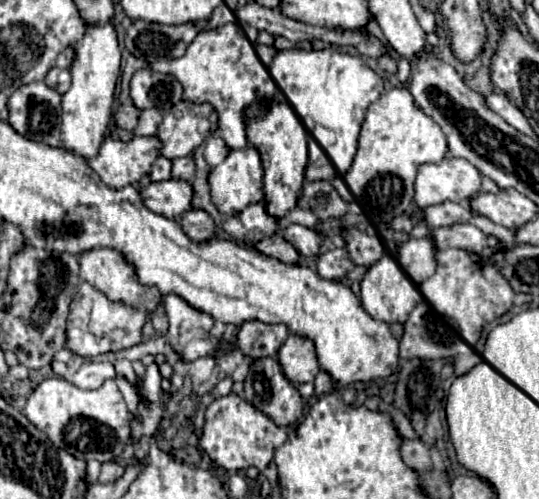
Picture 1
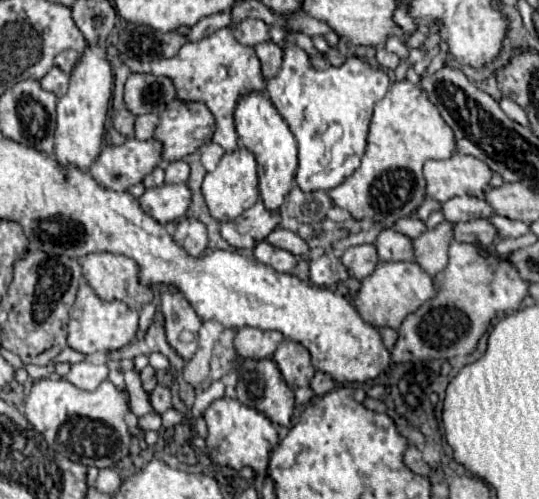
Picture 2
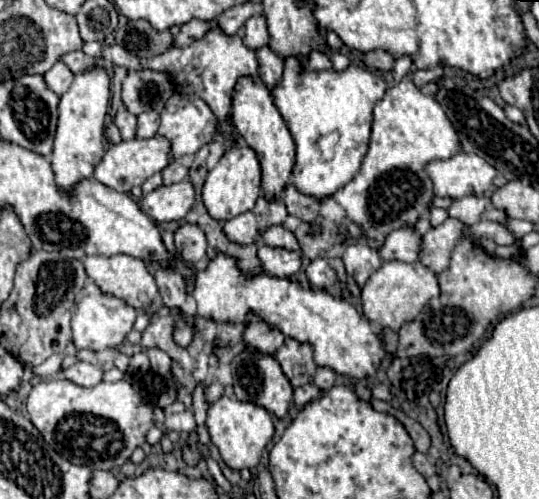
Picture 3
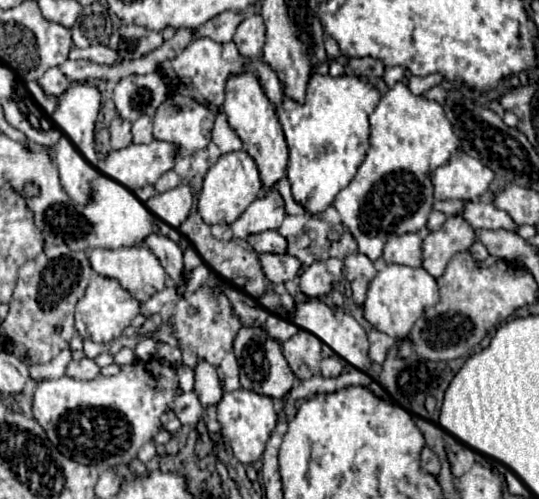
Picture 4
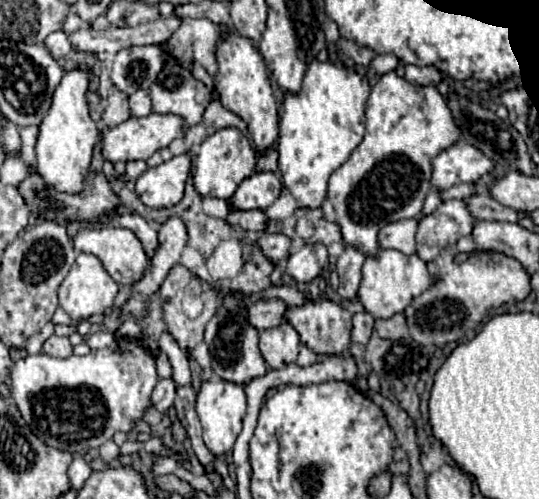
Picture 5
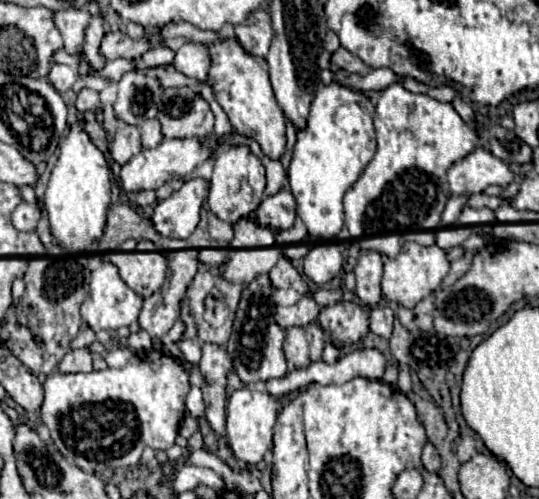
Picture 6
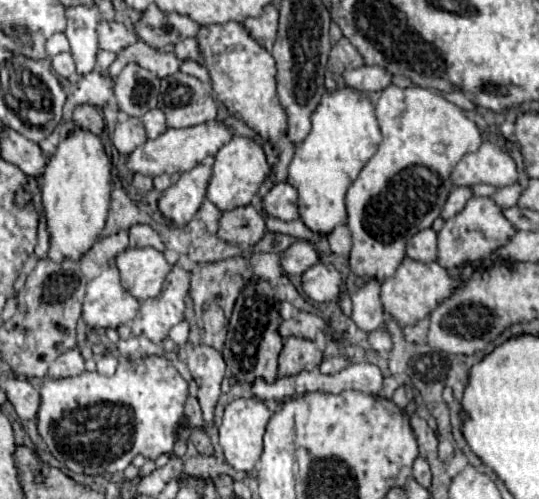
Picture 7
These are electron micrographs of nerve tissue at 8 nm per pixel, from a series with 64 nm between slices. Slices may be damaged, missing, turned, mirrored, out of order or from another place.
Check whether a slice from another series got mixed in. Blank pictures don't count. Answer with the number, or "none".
none

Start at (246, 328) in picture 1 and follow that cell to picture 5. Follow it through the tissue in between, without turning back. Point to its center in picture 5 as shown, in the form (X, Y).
(264, 315)

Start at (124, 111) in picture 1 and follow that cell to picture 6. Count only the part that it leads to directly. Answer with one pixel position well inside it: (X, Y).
(127, 142)

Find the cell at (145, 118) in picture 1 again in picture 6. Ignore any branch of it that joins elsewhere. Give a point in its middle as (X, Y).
(151, 132)

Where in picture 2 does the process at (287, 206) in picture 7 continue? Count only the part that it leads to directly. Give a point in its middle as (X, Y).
(255, 225)

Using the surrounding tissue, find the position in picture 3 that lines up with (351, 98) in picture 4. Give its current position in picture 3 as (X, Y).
(355, 93)

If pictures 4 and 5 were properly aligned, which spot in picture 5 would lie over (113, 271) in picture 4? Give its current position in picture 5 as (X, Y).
(94, 254)

